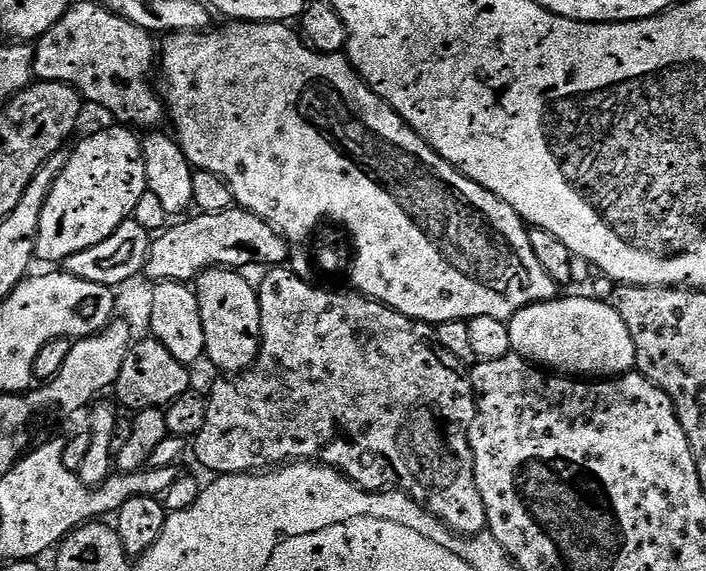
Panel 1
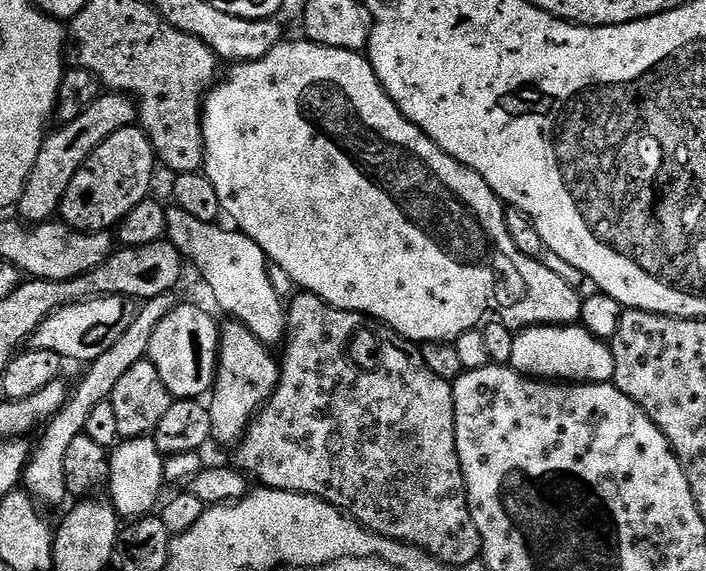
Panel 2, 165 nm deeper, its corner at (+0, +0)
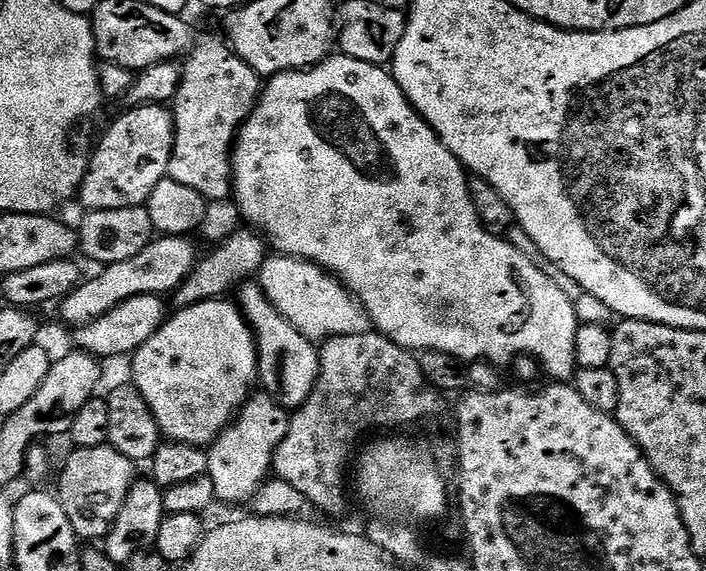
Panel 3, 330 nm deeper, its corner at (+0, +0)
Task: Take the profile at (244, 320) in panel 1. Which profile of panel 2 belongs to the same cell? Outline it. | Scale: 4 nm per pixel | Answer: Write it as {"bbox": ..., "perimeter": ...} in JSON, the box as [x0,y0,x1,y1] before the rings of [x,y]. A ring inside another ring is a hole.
{"bbox":[208,322,280,445],"perimeter":[[[235,322],[225,323],[220,330],[220,359],[216,361],[216,382],[210,393],[208,413],[212,419],[212,440],[215,443],[235,445],[244,433],[248,431],[248,424],[256,416],[257,412],[268,403],[276,392],[280,381],[280,366],[277,357],[272,357],[273,349],[263,344],[246,326]]]}

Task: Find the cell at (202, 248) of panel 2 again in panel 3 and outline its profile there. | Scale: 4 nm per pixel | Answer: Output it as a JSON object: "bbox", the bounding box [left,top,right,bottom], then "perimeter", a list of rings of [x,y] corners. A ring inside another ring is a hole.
{"bbox":[238,283,320,410],"perimeter":[[[245,283],[239,289],[238,295],[240,295],[238,304],[244,313],[244,319],[248,321],[248,327],[251,328],[252,334],[256,338],[258,380],[261,385],[264,383],[263,391],[267,395],[273,396],[283,408],[289,410],[301,408],[306,402],[306,398],[310,398],[314,386],[320,380],[320,353],[317,345],[305,338],[298,330],[294,330],[294,326],[290,326],[290,322],[286,322],[286,318],[282,318],[282,314],[278,314],[278,310],[260,288],[259,283]]]}

